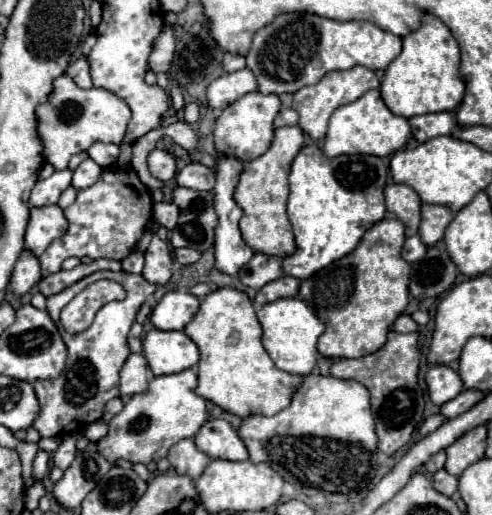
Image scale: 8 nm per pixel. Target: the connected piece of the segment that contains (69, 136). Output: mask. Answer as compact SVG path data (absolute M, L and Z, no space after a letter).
M63 74L55 80L55 90L49 96L47 104L37 108L39 136L43 140L45 162L53 164L55 170L63 170L69 164L69 158L81 150L87 150L93 142L113 142L121 144L127 124L131 120L129 106L111 94L105 88L79 88L71 76Z

